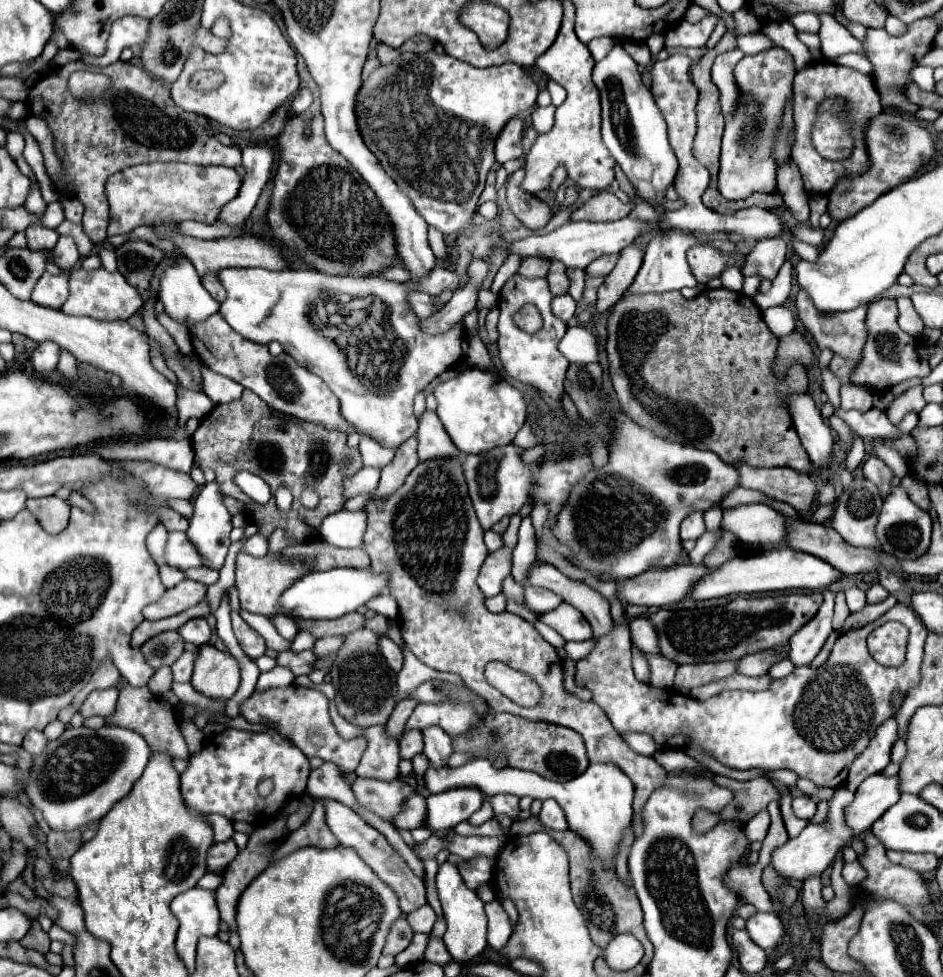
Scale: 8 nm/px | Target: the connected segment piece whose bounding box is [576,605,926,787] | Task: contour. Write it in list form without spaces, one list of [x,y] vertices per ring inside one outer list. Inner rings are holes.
[[[894,605],[890,611],[886,611],[876,621],[850,629],[840,633],[836,639],[836,645],[828,657],[828,661],[818,667],[796,667],[788,677],[778,679],[772,683],[768,691],[752,693],[752,691],[724,691],[716,697],[710,697],[706,701],[698,701],[692,697],[684,697],[674,689],[656,689],[648,683],[640,683],[634,677],[632,671],[632,645],[630,645],[630,633],[624,623],[614,621],[614,629],[596,639],[596,647],[592,653],[578,661],[578,677],[586,681],[586,687],[592,691],[592,701],[598,703],[608,719],[612,721],[614,729],[618,733],[648,733],[654,737],[654,741],[660,747],[674,747],[674,749],[686,749],[686,747],[702,747],[708,751],[716,761],[734,767],[734,769],[790,769],[798,773],[798,777],[806,777],[814,781],[816,785],[830,787],[832,779],[836,779],[846,767],[852,765],[852,761],[870,745],[874,731],[894,715],[892,709],[892,695],[896,691],[908,693],[910,687],[918,685],[920,677],[920,663],[924,653],[924,639],[926,629],[924,625],[914,617],[910,609],[904,605]],[[888,621],[900,621],[908,627],[908,651],[906,661],[900,667],[884,667],[872,659],[866,647],[866,637],[880,625]]]

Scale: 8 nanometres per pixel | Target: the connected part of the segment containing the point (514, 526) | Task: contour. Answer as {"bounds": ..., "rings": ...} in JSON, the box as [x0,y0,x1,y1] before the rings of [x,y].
{"bounds":[502,515,520,549],"rings":[[[514,515],[510,517],[510,525],[508,529],[502,533],[502,547],[508,547],[508,549],[514,549],[516,543],[518,543],[518,527],[520,527],[520,515]]]}

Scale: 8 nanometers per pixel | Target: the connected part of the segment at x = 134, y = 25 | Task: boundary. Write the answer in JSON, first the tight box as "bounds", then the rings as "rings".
{"bounds":[82,17,150,67],"rings":[[[122,17],[112,25],[110,41],[108,41],[108,53],[102,57],[82,57],[86,65],[100,65],[106,67],[110,63],[116,63],[122,49],[126,47],[140,47],[148,39],[148,27],[150,21],[140,17]]]}

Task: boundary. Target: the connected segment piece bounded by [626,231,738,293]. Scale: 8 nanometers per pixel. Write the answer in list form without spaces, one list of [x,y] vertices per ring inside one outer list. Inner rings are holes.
[[[654,233],[654,237],[650,239],[650,245],[646,249],[644,255],[644,263],[638,271],[638,277],[634,279],[634,285],[630,285],[630,289],[626,293],[664,293],[664,291],[680,291],[684,287],[696,287],[698,281],[692,275],[692,269],[686,261],[686,251],[692,245],[707,244],[722,251],[738,251],[738,247],[732,241],[709,240],[703,241],[694,233]]]

